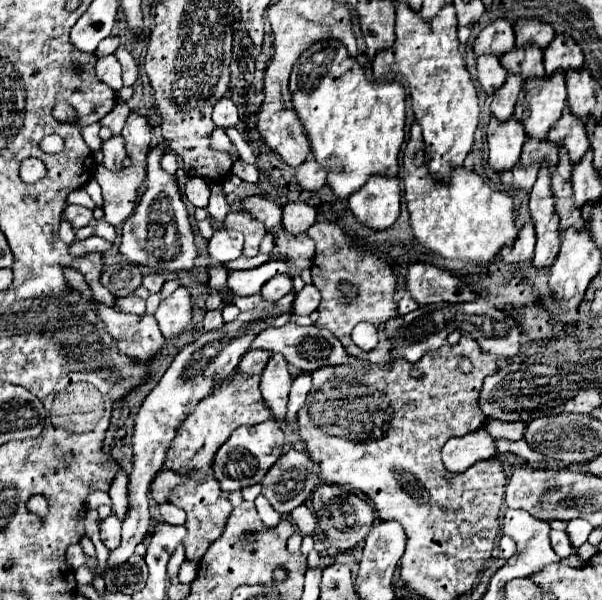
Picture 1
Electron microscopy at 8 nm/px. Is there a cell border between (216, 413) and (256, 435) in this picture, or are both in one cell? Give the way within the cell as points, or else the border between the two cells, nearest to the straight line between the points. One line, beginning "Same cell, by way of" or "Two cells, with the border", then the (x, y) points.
Two cells, with the border (229, 493), (221, 489), (220, 481), (212, 470), (216, 452), (230, 438), (234, 430), (242, 426), (262, 424), (271, 417)

